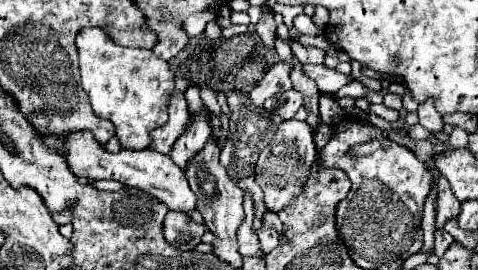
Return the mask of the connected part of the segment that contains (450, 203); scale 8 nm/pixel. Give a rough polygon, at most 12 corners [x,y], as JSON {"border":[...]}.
{"border":[[437,179],[436,229],[455,219],[461,201],[453,197],[449,181]]}

